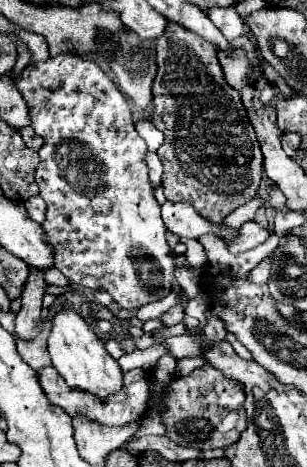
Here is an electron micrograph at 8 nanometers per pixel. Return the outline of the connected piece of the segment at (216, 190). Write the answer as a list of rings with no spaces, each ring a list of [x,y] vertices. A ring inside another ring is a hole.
[[[169,23],[169,33],[155,41],[157,49],[157,75],[153,81],[153,115],[151,123],[165,135],[157,155],[165,167],[161,187],[167,201],[189,203],[193,209],[211,223],[221,223],[231,211],[257,197],[259,183],[263,179],[263,155],[255,129],[241,103],[239,91],[235,91],[223,77],[217,53],[211,45],[193,37],[187,29]]]

